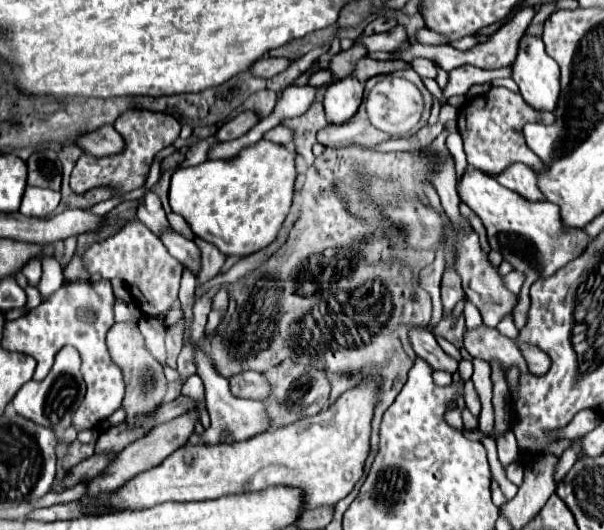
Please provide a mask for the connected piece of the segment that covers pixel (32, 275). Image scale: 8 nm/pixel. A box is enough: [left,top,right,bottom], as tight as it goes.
[21,259,41,285]

